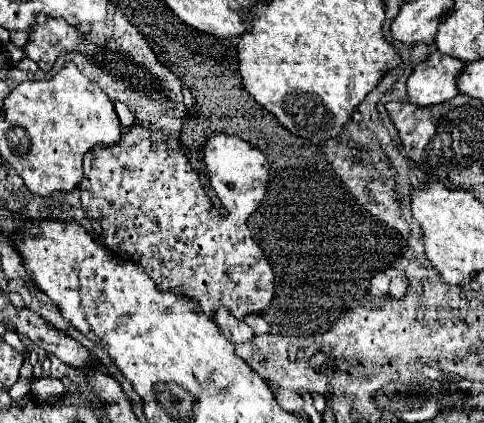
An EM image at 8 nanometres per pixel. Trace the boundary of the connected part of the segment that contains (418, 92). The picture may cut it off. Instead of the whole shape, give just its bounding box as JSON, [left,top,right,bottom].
[408,52,466,106]

